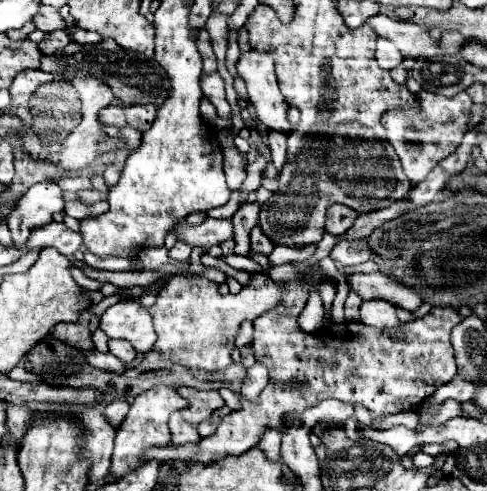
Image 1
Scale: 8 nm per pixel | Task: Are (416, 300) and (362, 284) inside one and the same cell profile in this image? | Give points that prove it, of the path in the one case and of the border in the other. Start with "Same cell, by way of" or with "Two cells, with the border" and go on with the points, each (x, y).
Same cell, by way of (376, 282)

